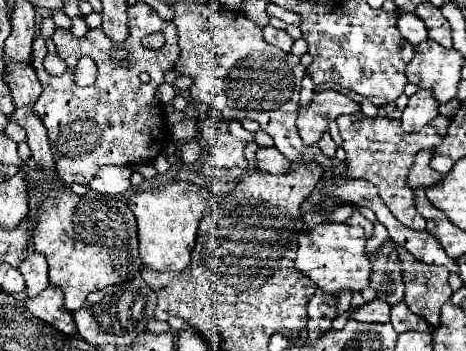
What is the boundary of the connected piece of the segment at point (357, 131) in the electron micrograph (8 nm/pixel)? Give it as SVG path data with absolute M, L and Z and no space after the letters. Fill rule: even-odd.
M341 115L337 117L337 125L343 137L343 149L347 153L347 169L353 179L365 179L373 183L383 203L391 209L391 213L407 227L415 231L425 231L425 219L415 209L413 191L407 185L407 171L415 161L415 153L419 149L431 149L441 143L441 137L433 127L423 127L417 133L405 133L401 121L393 121L387 117L363 117L357 115Z

